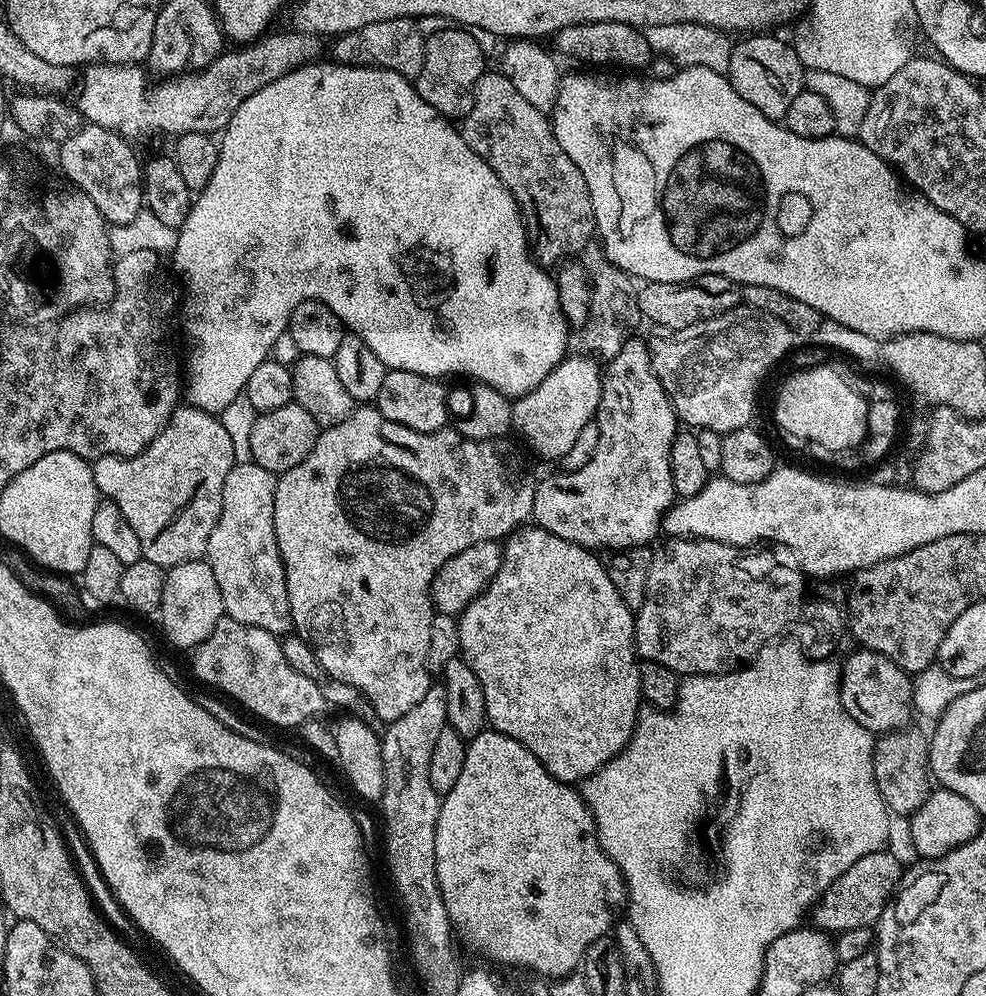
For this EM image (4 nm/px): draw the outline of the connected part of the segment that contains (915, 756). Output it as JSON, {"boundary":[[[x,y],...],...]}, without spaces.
{"boundary":[[[916,726],[900,728],[897,732],[886,732],[870,748],[874,762],[874,782],[884,799],[884,805],[893,817],[911,817],[922,806],[930,791],[930,769],[928,766],[929,737]]]}

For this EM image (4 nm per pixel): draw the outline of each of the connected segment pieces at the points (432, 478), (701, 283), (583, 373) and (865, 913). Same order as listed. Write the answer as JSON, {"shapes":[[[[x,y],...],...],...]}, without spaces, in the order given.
{"shapes":[[[[356,406],[342,422],[327,425],[316,440],[314,450],[298,466],[279,473],[274,490],[274,534],[286,572],[286,594],[290,598],[290,614],[295,635],[308,641],[318,662],[330,675],[354,686],[371,702],[378,718],[391,722],[414,710],[426,690],[434,683],[428,670],[430,622],[434,615],[432,583],[440,568],[452,556],[462,554],[478,542],[503,541],[531,517],[537,481],[532,480],[524,460],[511,448],[507,439],[468,440],[459,431],[419,432],[398,422],[390,422],[375,406]]],[[[706,274],[686,282],[645,283],[639,289],[637,302],[641,317],[645,321],[649,320],[652,326],[686,330],[686,326],[694,326],[698,322],[718,318],[718,314],[726,314],[726,310],[737,307],[741,303],[740,289],[741,285],[722,274]]],[[[583,355],[566,356],[534,390],[513,401],[513,431],[524,437],[527,444],[542,458],[562,460],[570,452],[571,446],[574,446],[582,427],[591,423],[596,415],[603,384],[602,370],[593,357]]],[[[889,850],[866,854],[852,861],[846,870],[824,891],[818,903],[811,909],[810,920],[829,934],[839,934],[854,930],[858,926],[872,928],[879,920],[882,910],[891,901],[894,893],[901,887],[900,860]]]]}

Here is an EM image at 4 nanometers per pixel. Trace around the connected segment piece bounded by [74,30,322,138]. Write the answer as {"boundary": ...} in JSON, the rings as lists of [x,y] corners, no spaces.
{"boundary":[[[287,31],[265,35],[253,43],[237,47],[237,52],[225,50],[217,60],[210,62],[210,66],[169,75],[153,88],[144,88],[143,67],[93,64],[83,69],[80,97],[75,98],[74,104],[87,123],[114,130],[125,138],[152,136],[155,132],[165,132],[169,138],[184,132],[223,133],[234,110],[238,110],[250,94],[258,94],[262,86],[270,86],[270,82],[282,78],[282,74],[290,74],[290,70],[298,70],[303,64],[321,59],[321,37]]]}

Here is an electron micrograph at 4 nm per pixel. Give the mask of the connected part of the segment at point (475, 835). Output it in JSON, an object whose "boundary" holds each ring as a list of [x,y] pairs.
{"boundary":[[[499,734],[488,735],[476,736],[468,744],[466,766],[458,777],[458,782],[447,792],[446,798],[440,801],[440,825],[434,834],[434,858],[436,873],[440,879],[442,902],[452,920],[453,929],[459,935],[461,932],[478,951],[485,952],[496,963],[493,965],[508,964],[500,966],[507,966],[512,970],[531,970],[541,978],[573,975],[583,965],[584,955],[589,946],[613,931],[612,912],[618,911],[619,908],[621,911],[627,905],[628,888],[624,884],[624,876],[616,863],[602,850],[596,833],[596,820],[592,817],[583,795],[573,785],[555,780],[544,769],[542,762],[538,762],[538,758],[534,758],[534,754],[526,750],[526,746],[522,746],[522,742],[512,741],[508,736]]]}

